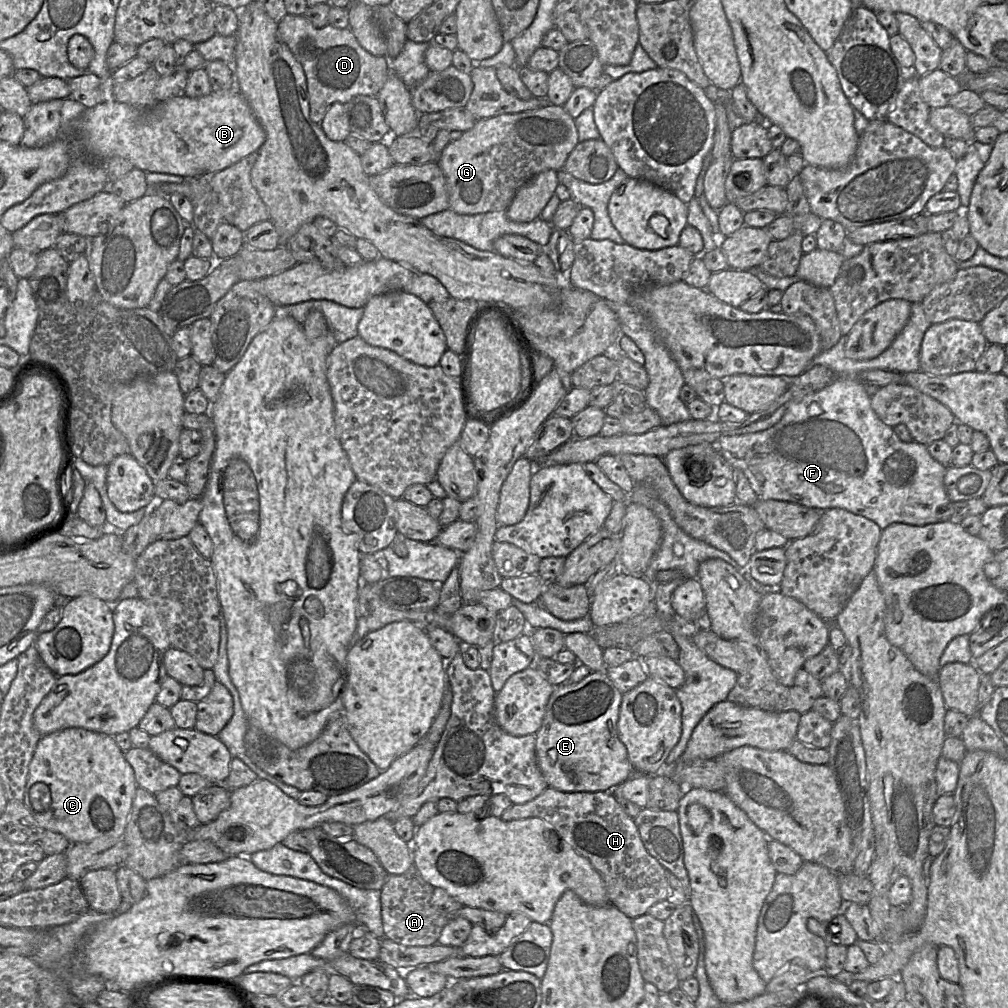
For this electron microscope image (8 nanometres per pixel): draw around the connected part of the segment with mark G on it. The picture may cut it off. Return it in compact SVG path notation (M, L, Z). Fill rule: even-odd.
M545 103L534 110L477 120L475 125L463 132L458 140L449 142L437 161L445 176L449 209L467 215L506 211L517 190L525 182L543 171L561 170L578 143L574 119L562 106Z

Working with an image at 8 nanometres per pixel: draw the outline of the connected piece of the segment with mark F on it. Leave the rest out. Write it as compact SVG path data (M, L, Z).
M921 303L911 304L910 318L903 330L896 336L891 345L875 358L868 360L852 360L845 355L846 335L830 349L821 351L812 361L812 364L819 364L828 367L836 374L836 380L821 390L810 393L802 398L792 402L786 409L778 422L771 427L753 433L722 436L717 441L719 452L735 471L742 471L747 477L752 490L758 496L759 500L780 500L796 503L808 508L825 511L831 508L841 508L851 513L863 516L875 522L882 530L893 523L904 523L914 526L921 526L929 523L941 521L941 513L950 504L949 497L944 486L944 475L948 466L936 461L929 453L927 446L916 441L903 442L893 431L891 426L884 424L875 414L871 407L871 399L866 391L866 386L858 380L858 375L864 371L880 369L894 371L898 373L908 373L920 370L920 349L923 336L931 323L923 311Z

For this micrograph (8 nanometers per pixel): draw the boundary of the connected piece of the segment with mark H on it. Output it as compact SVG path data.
M548 787L527 803L512 804L500 817L505 821L537 817L552 824L558 837L588 859L600 874L609 903L630 919L646 914L653 904L667 900L666 869L647 852L634 819L623 811L611 792L561 792Z

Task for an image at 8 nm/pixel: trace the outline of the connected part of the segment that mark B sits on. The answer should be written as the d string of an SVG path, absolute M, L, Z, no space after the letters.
M236 87L212 91L206 96L197 98L186 95L173 97L143 109L109 98L92 108L87 108L80 123L84 132L85 149L91 156L99 160L118 156L130 161L134 167L146 173L173 174L185 179L221 171L249 154L257 152L266 139L265 131Z

